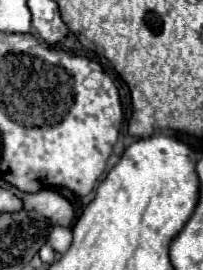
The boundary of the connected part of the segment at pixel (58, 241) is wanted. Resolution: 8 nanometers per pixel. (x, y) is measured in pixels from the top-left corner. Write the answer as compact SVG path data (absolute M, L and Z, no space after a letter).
M57 227L53 229L53 233L49 235L49 245L57 251L57 253L65 253L71 245L71 229L67 227Z

